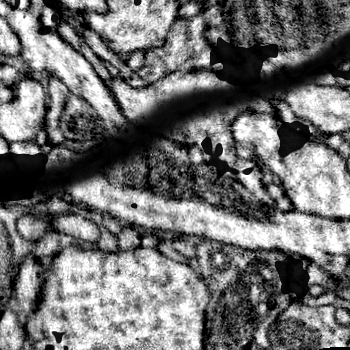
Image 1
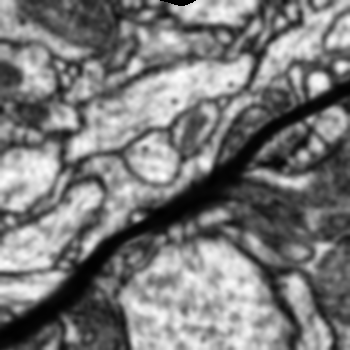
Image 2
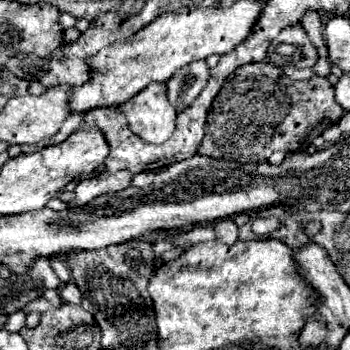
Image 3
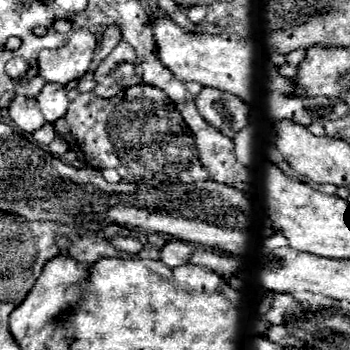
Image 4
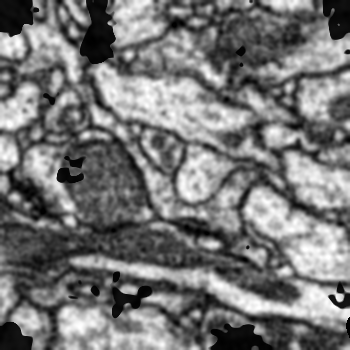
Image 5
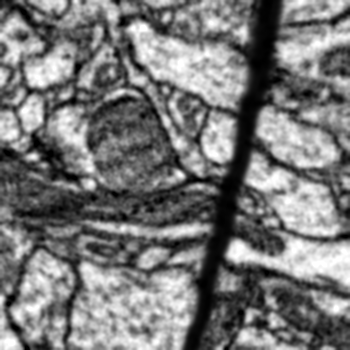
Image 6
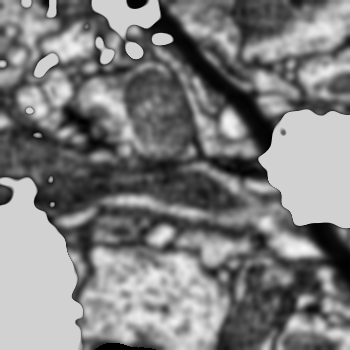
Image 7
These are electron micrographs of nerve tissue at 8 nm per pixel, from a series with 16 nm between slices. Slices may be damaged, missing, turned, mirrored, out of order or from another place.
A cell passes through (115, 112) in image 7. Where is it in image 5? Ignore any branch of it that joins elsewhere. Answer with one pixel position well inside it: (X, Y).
(91, 176)

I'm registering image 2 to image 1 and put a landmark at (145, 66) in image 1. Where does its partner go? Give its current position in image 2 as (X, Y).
(214, 42)

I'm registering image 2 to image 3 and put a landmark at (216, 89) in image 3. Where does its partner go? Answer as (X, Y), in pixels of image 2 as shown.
(225, 130)

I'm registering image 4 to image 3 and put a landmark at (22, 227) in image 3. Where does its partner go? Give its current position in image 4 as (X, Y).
(306, 269)

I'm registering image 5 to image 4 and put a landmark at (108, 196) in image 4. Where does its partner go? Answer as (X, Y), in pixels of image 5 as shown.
(67, 242)

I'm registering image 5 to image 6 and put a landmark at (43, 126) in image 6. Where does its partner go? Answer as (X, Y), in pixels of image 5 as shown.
(19, 165)

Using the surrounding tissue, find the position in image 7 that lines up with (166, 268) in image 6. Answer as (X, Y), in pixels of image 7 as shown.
(176, 249)

